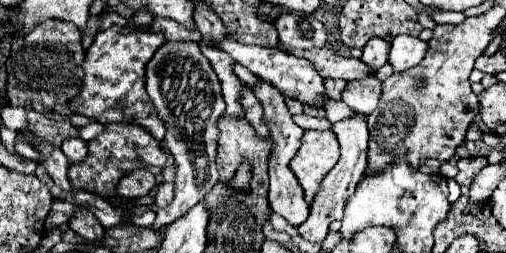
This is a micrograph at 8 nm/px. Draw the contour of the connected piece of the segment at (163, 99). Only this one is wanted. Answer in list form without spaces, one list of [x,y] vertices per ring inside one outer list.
[[[164,43],[150,63],[146,65],[146,91],[166,123],[164,149],[168,149],[178,165],[176,171],[176,195],[164,209],[154,207],[156,221],[152,229],[158,233],[176,219],[182,219],[190,207],[200,203],[208,191],[220,181],[216,169],[216,141],[218,141],[218,119],[224,113],[224,97],[220,81],[210,67],[210,61],[202,55],[194,43]]]

